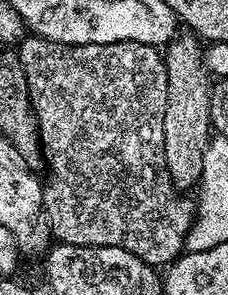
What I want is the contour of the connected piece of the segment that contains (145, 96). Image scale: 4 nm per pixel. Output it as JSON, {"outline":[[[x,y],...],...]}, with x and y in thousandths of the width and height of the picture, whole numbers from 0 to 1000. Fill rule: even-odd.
{"outline":[[[123,122],[79,156],[75,176],[110,227],[127,281],[136,359],[171,420],[180,519],[206,529],[206,573],[224,603],[202,603],[189,631],[189,698],[224,759],[224,793],[246,820],[281,831],[439,831],[443,837],[531,837],[640,898],[732,905],[807,854],[838,763],[855,753],[860,685],[807,661],[750,617],[724,539],[724,336],[732,332],[732,231],[715,180],[675,153],[500,139],[456,153],[272,153],[246,139],[202,139],[193,125]]]}

